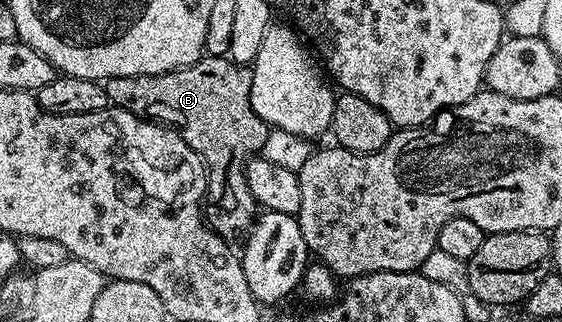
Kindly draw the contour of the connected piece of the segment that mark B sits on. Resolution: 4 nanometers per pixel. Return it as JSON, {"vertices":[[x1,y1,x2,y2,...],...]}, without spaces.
{"vertices":[[203,55,202,59,196,61,195,64,178,68,174,72,165,72,155,76,121,76,105,81,105,86,113,107,122,108,126,112,161,122,175,129,178,135,184,138,184,142,188,142,188,146,196,150,196,154,206,165,208,173,204,197,204,219,210,229,223,238,238,235,241,237,243,233,249,233,254,227,256,205,252,190,248,186,246,165,248,158,261,153,264,142,270,137,272,131,270,125,265,124,259,118,256,110,252,110,251,69,226,56]]}

